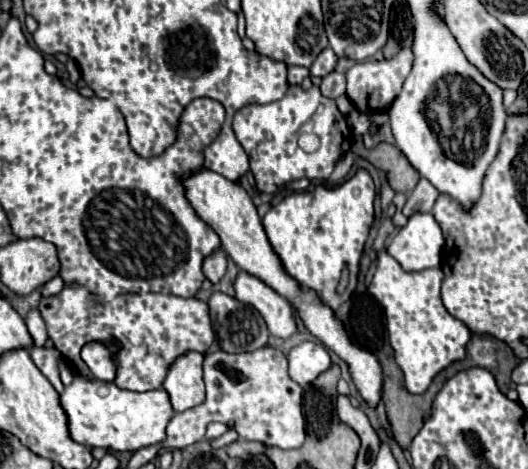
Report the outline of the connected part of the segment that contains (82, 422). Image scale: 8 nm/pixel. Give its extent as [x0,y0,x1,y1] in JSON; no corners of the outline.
[61,374,175,452]

